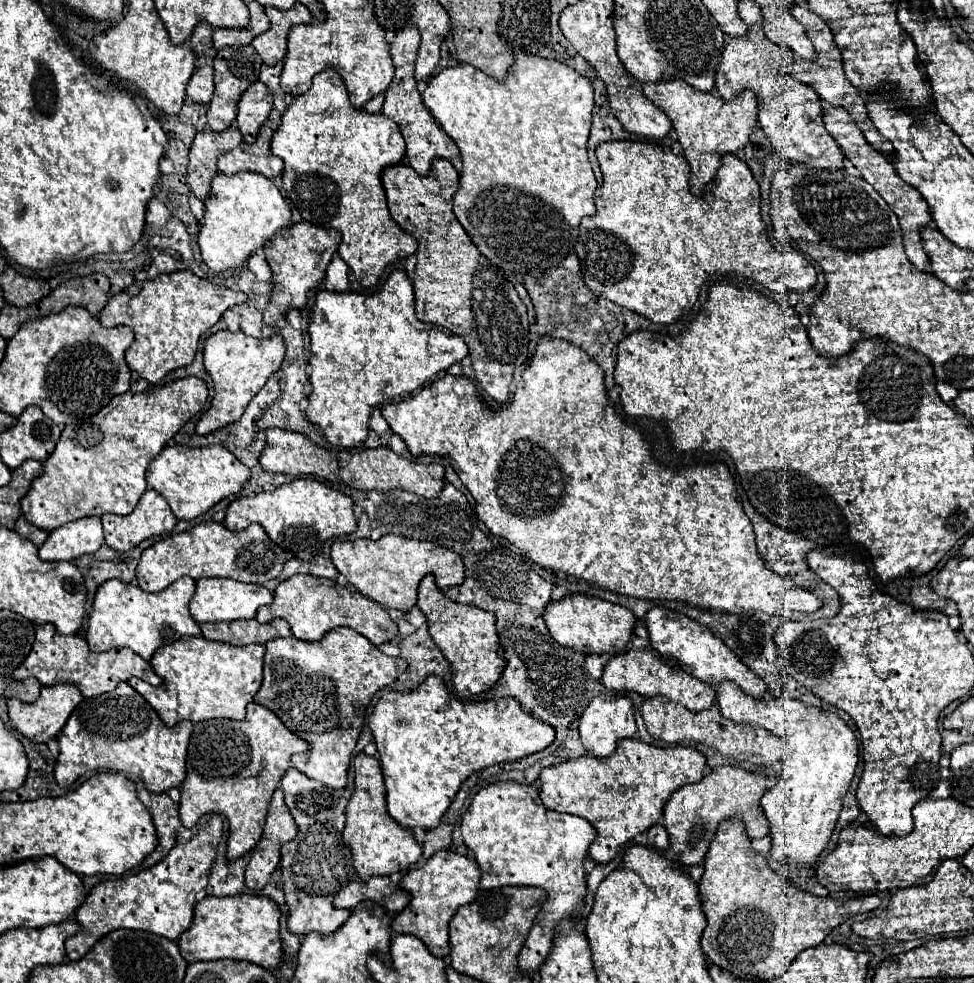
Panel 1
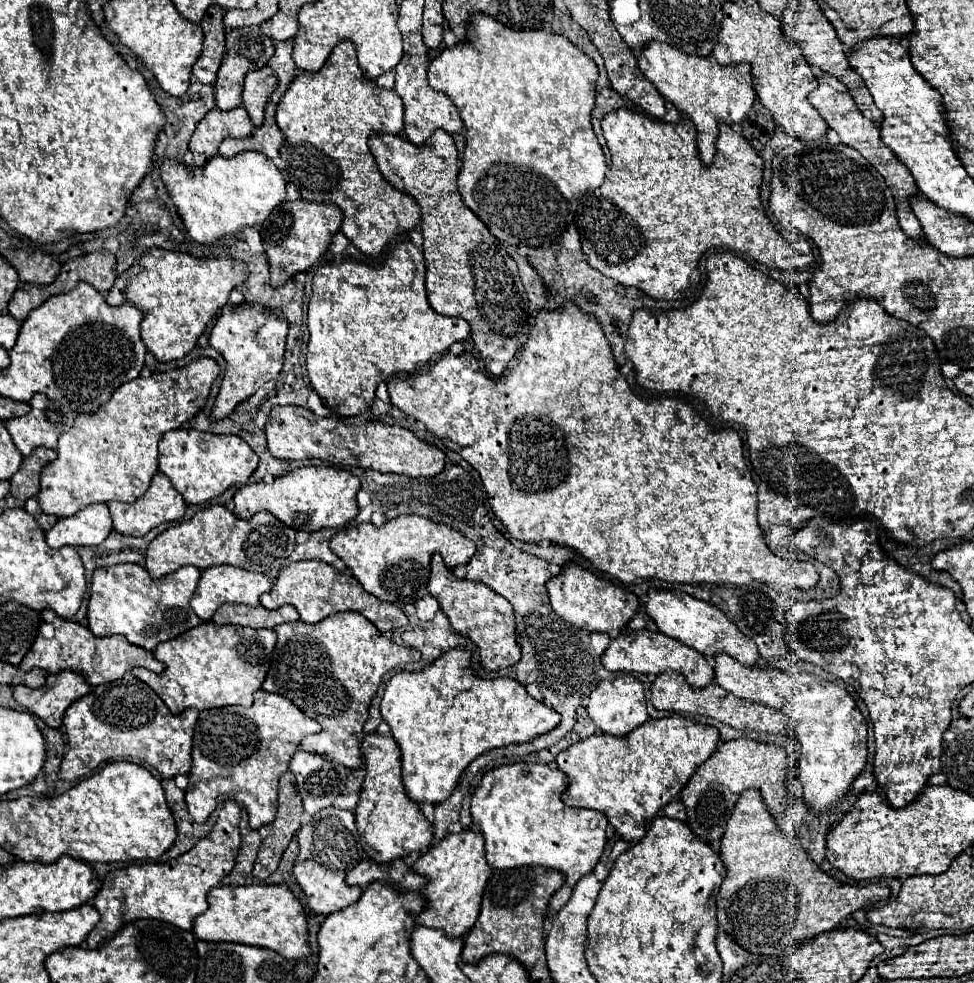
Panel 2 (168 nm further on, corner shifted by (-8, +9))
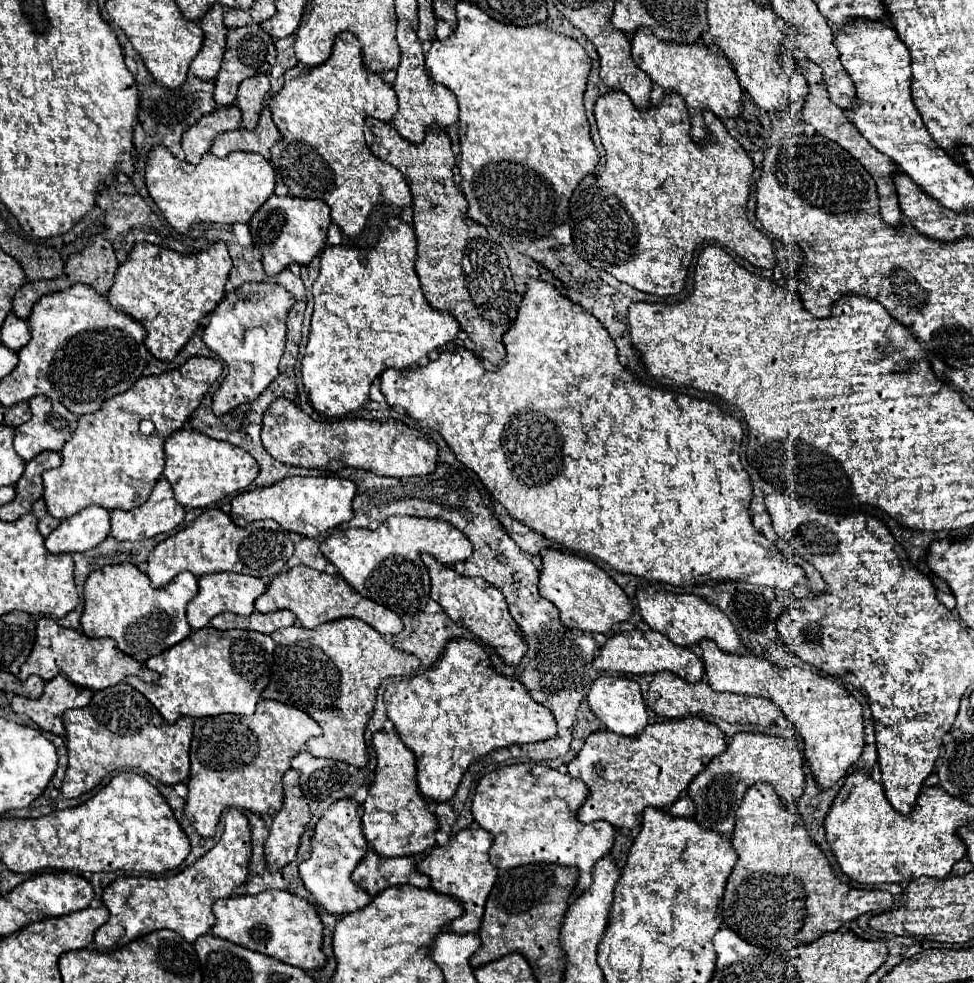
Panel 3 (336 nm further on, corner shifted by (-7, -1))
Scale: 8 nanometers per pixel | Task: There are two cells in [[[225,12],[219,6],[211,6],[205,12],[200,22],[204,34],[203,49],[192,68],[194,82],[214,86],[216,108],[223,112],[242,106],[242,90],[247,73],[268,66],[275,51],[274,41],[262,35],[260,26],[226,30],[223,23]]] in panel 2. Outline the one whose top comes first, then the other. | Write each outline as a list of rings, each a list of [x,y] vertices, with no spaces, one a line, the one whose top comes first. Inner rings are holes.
[[[211,6],[200,22],[204,34],[203,49],[192,68],[194,82],[215,86],[217,71],[220,69],[226,50],[226,29],[223,23],[223,10]]]
[[[260,26],[226,30],[226,50],[214,86],[216,108],[226,112],[242,106],[242,90],[247,73],[268,66],[274,51],[274,41],[262,35]]]

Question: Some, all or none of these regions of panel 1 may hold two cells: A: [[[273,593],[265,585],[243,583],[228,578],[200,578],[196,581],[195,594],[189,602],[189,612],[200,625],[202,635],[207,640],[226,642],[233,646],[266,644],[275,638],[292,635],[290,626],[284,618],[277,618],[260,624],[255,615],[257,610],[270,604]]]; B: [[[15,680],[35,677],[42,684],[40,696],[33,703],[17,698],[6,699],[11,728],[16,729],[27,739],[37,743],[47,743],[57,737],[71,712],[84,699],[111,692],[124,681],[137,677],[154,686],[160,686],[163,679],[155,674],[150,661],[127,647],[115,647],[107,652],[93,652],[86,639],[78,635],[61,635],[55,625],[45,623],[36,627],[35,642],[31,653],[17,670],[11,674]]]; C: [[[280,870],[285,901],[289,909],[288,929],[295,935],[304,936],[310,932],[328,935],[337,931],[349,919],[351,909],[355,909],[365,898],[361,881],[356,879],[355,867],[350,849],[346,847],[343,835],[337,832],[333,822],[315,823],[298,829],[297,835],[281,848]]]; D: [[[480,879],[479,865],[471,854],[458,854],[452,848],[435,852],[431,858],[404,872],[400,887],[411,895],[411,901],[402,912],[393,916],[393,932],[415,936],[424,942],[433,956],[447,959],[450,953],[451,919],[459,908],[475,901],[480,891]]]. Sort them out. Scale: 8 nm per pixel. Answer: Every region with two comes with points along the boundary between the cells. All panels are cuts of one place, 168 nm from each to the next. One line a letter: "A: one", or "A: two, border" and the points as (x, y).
A: two, border (254, 618), (206, 621), (200, 625)
B: two, border (42, 686), (55, 683), (70, 683), (84, 698)
C: two, border (356, 879), (349, 881), (333, 897), (333, 903), (337, 907), (345, 907), (349, 910)
D: one

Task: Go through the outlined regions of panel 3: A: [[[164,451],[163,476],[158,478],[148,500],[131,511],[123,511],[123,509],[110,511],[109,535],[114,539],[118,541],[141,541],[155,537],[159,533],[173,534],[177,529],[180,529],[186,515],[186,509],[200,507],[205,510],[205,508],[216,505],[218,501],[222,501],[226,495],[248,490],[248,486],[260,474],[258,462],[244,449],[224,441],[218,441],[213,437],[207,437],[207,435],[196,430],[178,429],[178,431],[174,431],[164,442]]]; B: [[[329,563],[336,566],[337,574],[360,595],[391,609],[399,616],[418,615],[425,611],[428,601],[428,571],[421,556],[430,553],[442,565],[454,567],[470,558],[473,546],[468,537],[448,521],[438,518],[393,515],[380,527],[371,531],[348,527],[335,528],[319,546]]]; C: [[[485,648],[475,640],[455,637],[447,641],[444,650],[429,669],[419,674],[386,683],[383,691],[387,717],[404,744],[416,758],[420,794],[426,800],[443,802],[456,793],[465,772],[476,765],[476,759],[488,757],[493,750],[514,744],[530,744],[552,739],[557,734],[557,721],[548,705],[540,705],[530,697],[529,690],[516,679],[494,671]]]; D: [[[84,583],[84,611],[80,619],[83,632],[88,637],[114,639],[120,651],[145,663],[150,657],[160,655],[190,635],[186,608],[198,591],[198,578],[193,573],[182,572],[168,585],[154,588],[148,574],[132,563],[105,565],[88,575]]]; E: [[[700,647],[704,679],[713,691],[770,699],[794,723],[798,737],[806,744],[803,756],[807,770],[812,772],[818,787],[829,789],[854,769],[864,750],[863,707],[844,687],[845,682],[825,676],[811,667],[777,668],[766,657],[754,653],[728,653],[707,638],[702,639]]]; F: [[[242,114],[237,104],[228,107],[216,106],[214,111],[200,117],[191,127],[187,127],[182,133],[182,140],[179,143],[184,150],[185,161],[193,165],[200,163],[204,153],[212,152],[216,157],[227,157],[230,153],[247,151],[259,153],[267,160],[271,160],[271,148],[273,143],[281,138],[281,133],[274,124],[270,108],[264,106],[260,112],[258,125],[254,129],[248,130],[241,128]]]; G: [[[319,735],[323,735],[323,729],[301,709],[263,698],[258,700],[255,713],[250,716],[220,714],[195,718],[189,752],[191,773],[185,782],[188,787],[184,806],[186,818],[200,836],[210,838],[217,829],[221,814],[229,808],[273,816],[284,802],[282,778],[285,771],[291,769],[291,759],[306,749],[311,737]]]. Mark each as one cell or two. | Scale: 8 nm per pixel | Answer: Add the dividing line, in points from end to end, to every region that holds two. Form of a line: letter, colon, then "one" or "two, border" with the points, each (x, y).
A: two, border (162, 476), (171, 486), (174, 497), (185, 509)
B: one
C: one
D: one
E: one
F: two, border (241, 128), (220, 132), (211, 141), (209, 151)
G: one

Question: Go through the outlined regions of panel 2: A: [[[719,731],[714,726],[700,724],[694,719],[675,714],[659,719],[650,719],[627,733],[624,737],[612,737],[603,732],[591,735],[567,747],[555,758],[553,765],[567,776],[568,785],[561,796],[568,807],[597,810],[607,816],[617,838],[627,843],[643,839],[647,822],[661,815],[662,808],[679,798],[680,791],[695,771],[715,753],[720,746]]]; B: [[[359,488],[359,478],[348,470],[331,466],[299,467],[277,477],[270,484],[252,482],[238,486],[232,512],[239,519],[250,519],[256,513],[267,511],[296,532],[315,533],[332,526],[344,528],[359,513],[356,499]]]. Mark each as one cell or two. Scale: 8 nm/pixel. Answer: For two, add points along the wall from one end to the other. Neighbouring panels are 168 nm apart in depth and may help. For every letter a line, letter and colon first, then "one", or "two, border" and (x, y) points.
A: one
B: one

